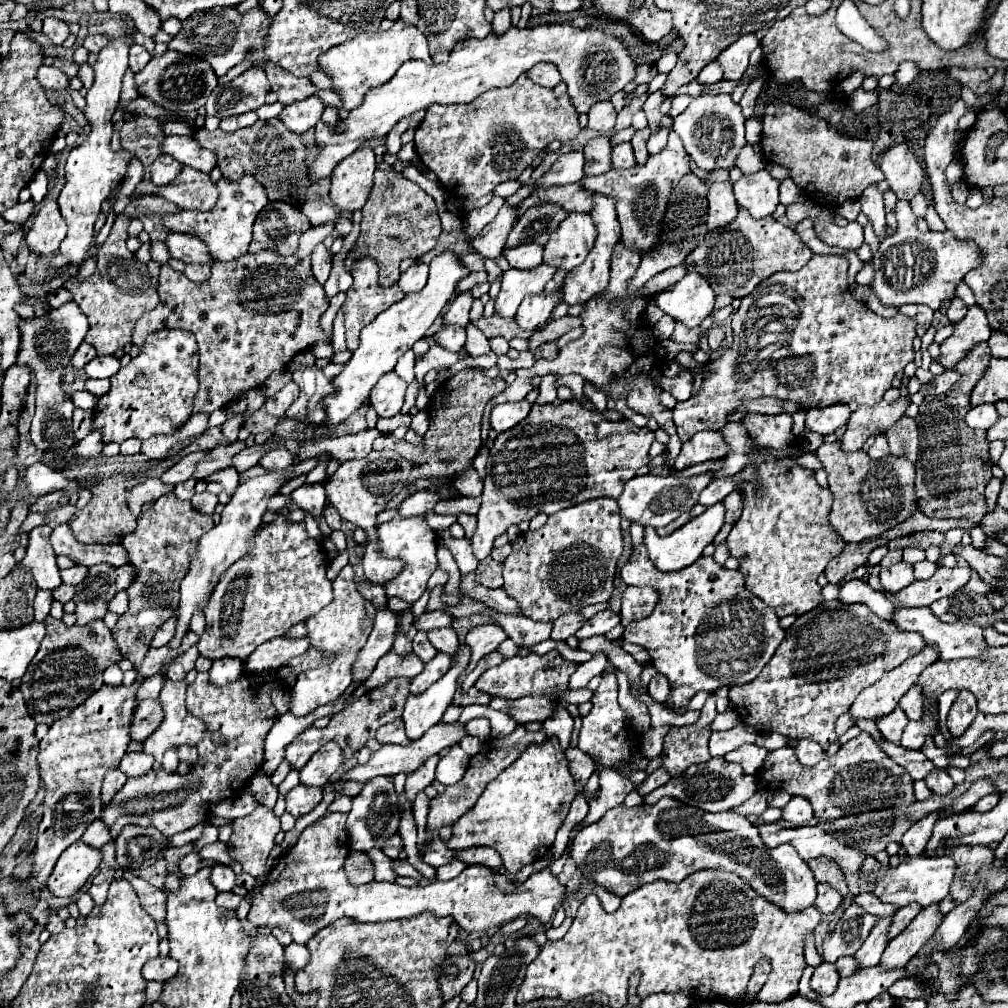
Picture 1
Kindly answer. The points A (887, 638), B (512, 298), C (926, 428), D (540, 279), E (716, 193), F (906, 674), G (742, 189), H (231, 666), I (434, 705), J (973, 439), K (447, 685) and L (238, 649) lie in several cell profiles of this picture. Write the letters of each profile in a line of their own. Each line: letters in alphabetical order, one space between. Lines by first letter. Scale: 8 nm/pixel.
A
B D
C J
E
F
G
H
I K
L

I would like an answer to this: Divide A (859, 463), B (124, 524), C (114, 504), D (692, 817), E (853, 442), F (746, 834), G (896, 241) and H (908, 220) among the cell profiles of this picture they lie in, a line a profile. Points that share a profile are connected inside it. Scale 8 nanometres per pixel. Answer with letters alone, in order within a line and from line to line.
A
B C
D F
E
G H

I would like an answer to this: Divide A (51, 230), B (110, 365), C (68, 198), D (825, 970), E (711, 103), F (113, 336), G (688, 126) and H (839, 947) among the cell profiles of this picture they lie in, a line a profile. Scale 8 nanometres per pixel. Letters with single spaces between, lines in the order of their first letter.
A
B
C
D
E G
F
H

